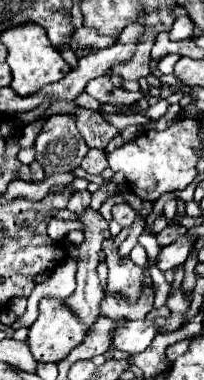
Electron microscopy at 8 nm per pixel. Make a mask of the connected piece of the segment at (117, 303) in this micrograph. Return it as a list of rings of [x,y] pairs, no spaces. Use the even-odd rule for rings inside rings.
[[[154,284],[144,286],[136,302],[130,302],[124,294],[108,294],[100,302],[100,316],[110,320],[138,320],[144,318],[154,304]]]

